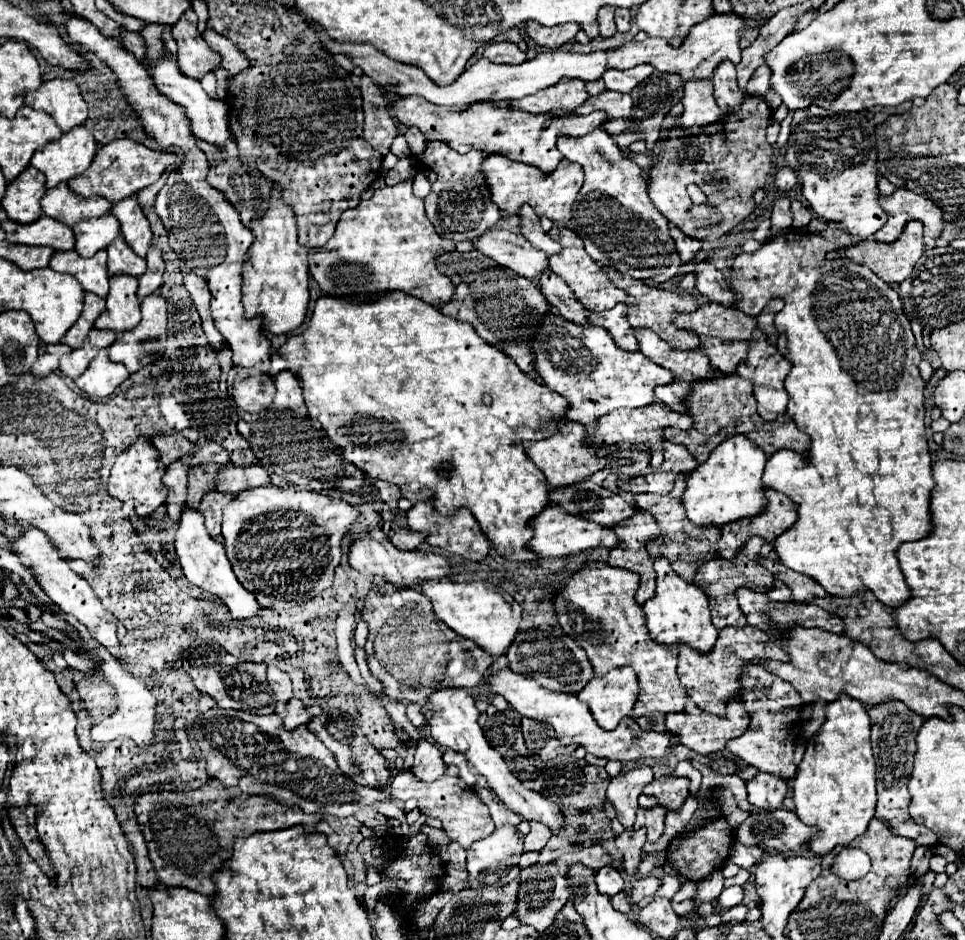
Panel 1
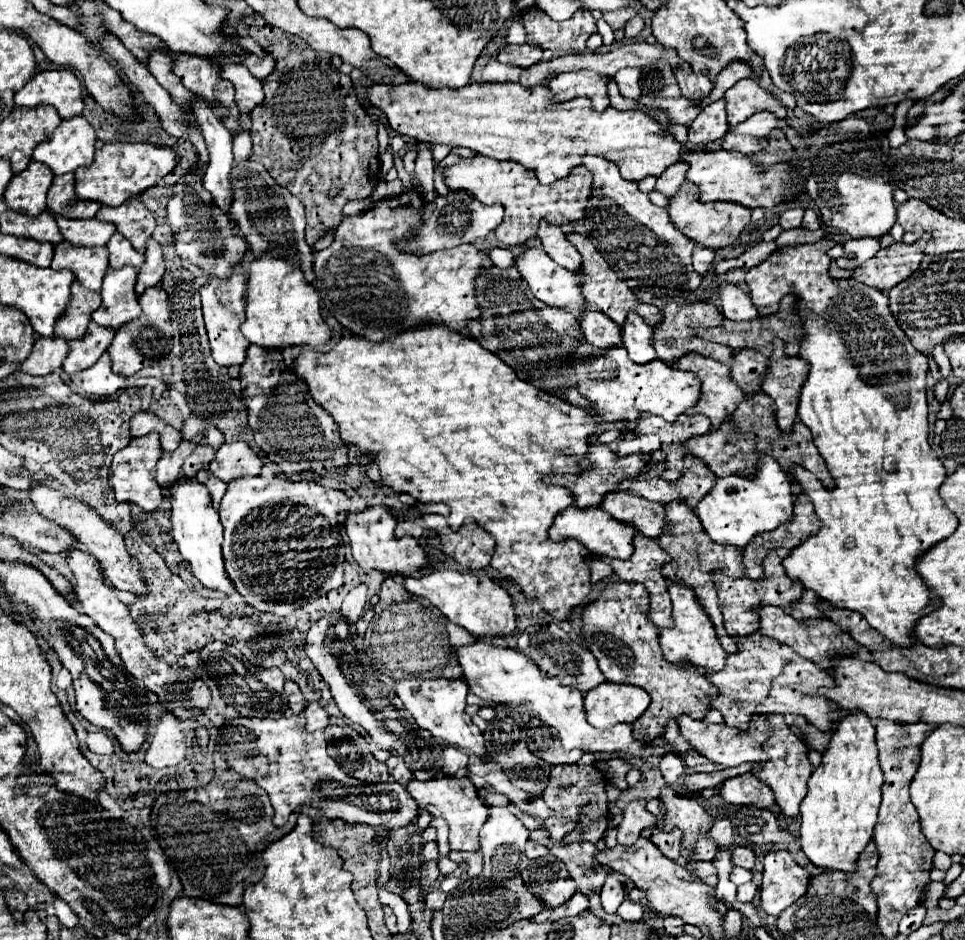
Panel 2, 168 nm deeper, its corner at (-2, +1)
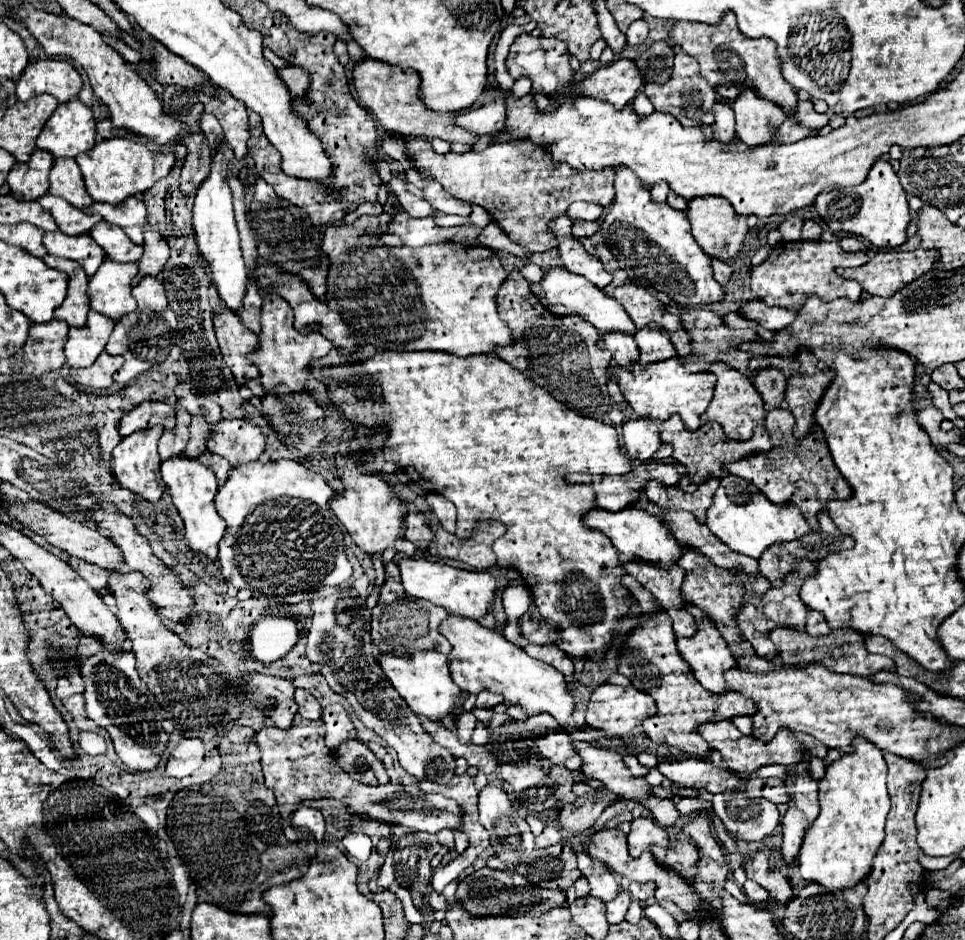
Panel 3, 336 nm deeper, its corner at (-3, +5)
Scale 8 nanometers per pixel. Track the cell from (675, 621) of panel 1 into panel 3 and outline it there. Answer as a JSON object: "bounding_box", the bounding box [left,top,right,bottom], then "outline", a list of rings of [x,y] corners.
{"bounding_box":[677,617,737,693],"outline":[[[699,617],[699,631],[693,637],[677,639],[681,657],[691,665],[697,681],[711,693],[725,693],[727,683],[723,673],[737,667],[729,645],[717,631],[715,623],[707,617]]]}

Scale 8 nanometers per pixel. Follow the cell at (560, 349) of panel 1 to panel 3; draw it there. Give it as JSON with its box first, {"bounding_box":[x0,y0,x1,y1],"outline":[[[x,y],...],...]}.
{"bounding_box":[613,357,717,431],"outline":[[[671,357],[665,361],[657,361],[653,365],[633,365],[633,371],[613,367],[613,379],[619,381],[621,393],[625,401],[631,405],[631,409],[645,417],[655,421],[665,421],[671,415],[679,415],[687,429],[695,431],[701,427],[701,415],[705,413],[709,401],[713,399],[713,389],[717,377],[713,373],[689,373],[679,357]]]}

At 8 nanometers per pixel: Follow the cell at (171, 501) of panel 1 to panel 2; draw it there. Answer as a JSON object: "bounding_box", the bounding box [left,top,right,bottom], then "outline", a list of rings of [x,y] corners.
{"bounding_box":[156,441,194,495],"outline":[[[182,441],[180,447],[174,453],[164,453],[162,455],[158,471],[156,471],[156,481],[162,487],[164,495],[168,495],[170,487],[180,479],[182,463],[192,455],[192,451],[194,451],[194,445],[188,443],[188,441]]]}

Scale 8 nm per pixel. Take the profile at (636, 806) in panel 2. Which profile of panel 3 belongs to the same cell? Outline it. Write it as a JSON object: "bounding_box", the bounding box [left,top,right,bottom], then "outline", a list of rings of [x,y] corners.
{"bounding_box":[627,817,671,857],"outline":[[[645,817],[631,821],[631,833],[627,835],[627,839],[629,839],[629,855],[631,857],[641,857],[641,853],[645,849],[649,849],[651,845],[669,847],[669,843],[671,843],[665,829]]]}

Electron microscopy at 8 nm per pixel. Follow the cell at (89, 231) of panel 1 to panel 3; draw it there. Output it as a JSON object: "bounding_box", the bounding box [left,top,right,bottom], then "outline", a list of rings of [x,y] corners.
{"bounding_box":[37,195,101,235],"outline":[[[43,195],[41,199],[37,199],[39,205],[51,213],[51,217],[55,219],[57,227],[67,233],[67,235],[81,235],[87,233],[101,217],[97,215],[87,215],[81,209],[73,207],[69,201],[61,199],[61,197],[53,197],[53,195]]]}

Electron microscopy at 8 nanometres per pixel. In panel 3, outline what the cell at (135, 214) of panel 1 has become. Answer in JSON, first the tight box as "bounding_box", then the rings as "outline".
{"bounding_box":[83,197,147,245],"outline":[[[127,197],[119,205],[93,203],[83,211],[89,215],[97,213],[107,223],[119,225],[127,233],[127,237],[131,237],[137,245],[143,245],[143,227],[147,223],[147,211],[145,211],[145,203],[139,197]]]}

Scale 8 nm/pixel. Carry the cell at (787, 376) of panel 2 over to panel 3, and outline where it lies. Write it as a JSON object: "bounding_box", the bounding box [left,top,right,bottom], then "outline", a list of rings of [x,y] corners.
{"bounding_box":[785,351,835,441],"outline":[[[801,351],[799,361],[801,361],[801,373],[789,379],[785,401],[787,409],[797,419],[793,435],[801,441],[811,433],[811,427],[815,425],[815,409],[825,389],[833,381],[835,371],[821,365],[821,359],[811,351]]]}

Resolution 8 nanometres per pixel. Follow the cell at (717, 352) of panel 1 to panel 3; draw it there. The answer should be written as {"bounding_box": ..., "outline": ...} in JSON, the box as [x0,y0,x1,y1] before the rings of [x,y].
{"bounding_box":[753,369,787,409],"outline":[[[761,369],[757,377],[753,377],[753,385],[761,393],[765,405],[769,409],[779,409],[785,403],[785,387],[787,377],[779,369]]]}

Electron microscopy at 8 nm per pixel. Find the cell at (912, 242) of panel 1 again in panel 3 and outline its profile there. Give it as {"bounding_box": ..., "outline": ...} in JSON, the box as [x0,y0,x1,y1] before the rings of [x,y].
{"bounding_box":[839,249,939,297],"outline":[[[915,249],[915,251],[879,251],[873,259],[869,259],[865,265],[857,267],[857,269],[841,269],[839,275],[845,279],[855,279],[861,283],[863,291],[867,291],[869,295],[881,295],[881,297],[889,297],[893,293],[897,293],[899,289],[903,289],[905,285],[913,283],[915,279],[919,279],[921,275],[929,273],[933,269],[933,265],[939,261],[939,253],[933,249]]]}

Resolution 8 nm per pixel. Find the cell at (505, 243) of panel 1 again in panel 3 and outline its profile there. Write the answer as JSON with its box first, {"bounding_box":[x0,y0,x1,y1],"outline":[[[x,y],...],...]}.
{"bounding_box":[539,269,637,335],"outline":[[[551,269],[545,273],[543,281],[539,283],[545,289],[547,301],[551,303],[551,307],[559,313],[559,315],[579,315],[585,321],[589,321],[593,327],[597,327],[597,331],[601,335],[605,333],[627,333],[627,335],[635,335],[637,327],[635,323],[629,319],[629,315],[625,313],[625,307],[621,307],[615,299],[607,297],[601,289],[597,289],[591,281],[587,281],[581,275],[569,273],[567,269]]]}

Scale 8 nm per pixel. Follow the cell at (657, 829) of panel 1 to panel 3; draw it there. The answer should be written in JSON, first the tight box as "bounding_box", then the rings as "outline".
{"bounding_box":[649,843,697,881],"outline":[[[675,843],[669,849],[649,849],[655,857],[655,861],[675,873],[679,873],[685,881],[693,881],[697,877],[697,847],[691,843]]]}

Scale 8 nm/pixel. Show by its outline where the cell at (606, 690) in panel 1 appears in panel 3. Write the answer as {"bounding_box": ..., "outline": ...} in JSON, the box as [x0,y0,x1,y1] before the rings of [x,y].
{"bounding_box":[585,683,657,735],"outline":[[[605,683],[593,691],[593,695],[587,703],[585,721],[593,729],[601,729],[611,735],[623,735],[623,733],[631,731],[635,725],[639,725],[643,719],[653,717],[655,713],[657,713],[657,705],[655,705],[653,697],[649,697],[649,693],[643,693],[643,691],[635,689],[633,685],[619,687],[619,685]]]}

